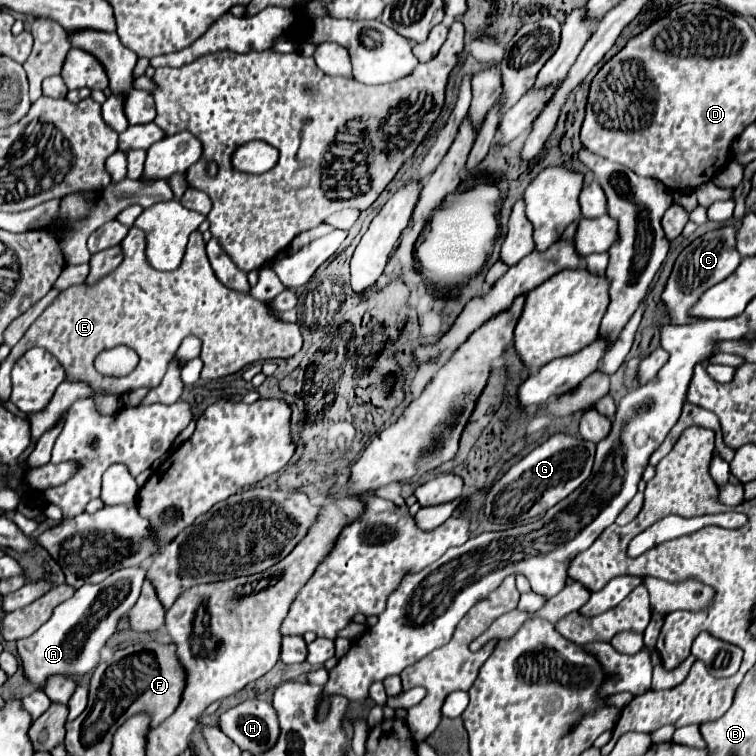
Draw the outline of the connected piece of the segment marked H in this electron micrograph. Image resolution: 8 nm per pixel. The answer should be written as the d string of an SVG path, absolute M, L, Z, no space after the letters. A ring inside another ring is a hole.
M247 699L221 713L219 727L241 749L249 749L253 755L271 749L279 737L275 709L261 699Z

